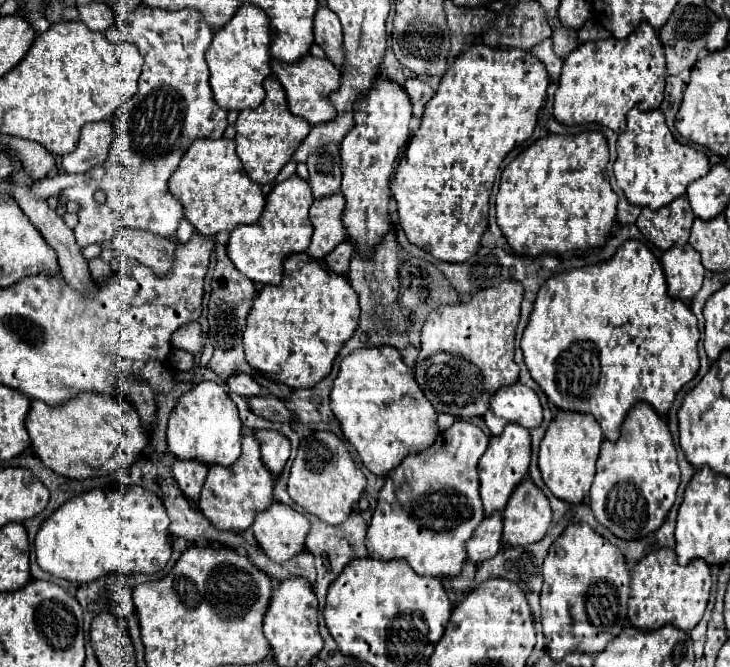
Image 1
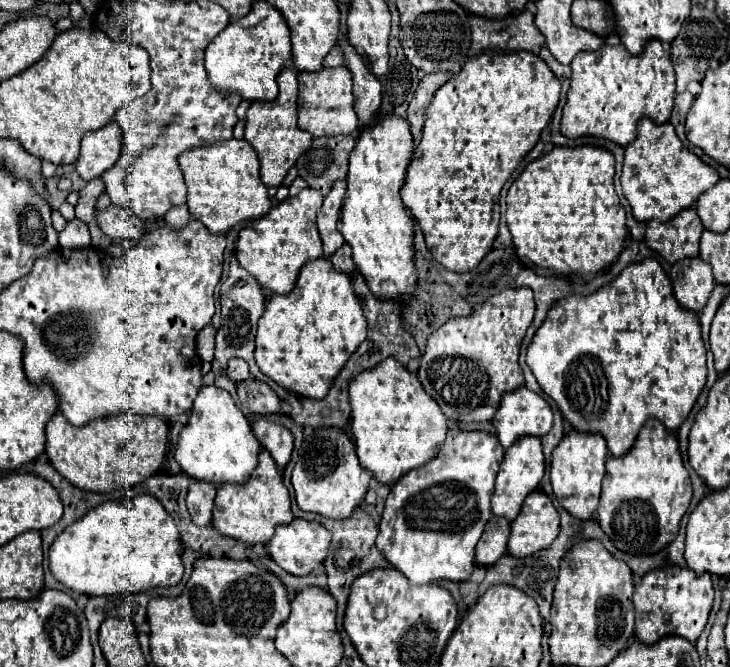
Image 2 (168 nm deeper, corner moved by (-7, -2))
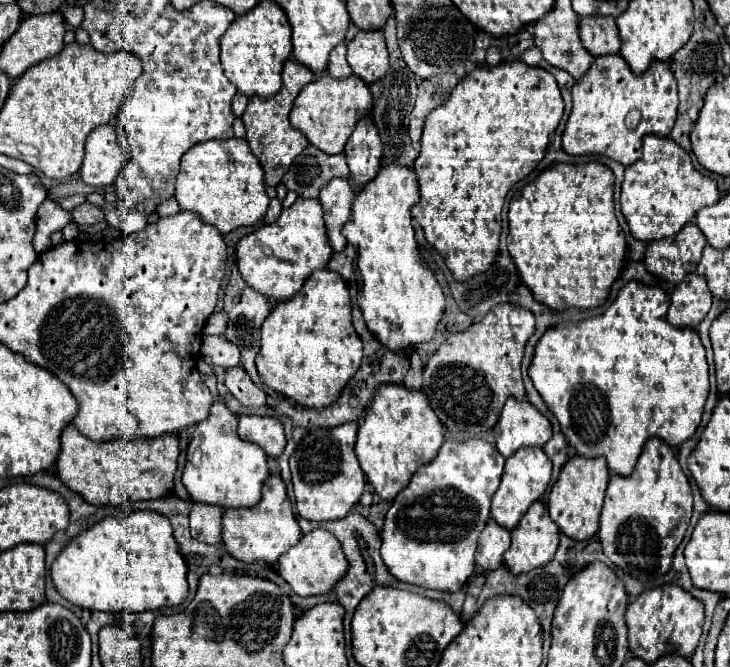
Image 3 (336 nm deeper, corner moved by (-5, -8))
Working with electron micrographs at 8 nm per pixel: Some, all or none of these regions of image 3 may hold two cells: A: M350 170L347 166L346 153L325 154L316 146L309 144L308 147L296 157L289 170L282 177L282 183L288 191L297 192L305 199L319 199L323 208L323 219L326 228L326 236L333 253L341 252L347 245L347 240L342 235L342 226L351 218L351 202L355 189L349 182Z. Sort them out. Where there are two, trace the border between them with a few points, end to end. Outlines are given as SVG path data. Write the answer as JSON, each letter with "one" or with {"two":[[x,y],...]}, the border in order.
{"A":{"two":[[348,179],[334,177],[319,192],[319,198]]}}

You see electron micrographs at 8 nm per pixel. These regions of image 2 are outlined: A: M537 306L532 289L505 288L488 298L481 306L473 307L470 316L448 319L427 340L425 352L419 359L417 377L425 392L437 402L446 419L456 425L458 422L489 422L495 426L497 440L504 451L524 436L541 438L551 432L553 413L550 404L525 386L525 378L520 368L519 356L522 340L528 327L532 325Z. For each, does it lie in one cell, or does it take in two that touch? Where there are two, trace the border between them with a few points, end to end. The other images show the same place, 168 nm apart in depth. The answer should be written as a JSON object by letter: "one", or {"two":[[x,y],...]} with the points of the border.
{"A":{"two":[[524,385],[522,384],[516,389],[507,391],[501,397],[491,421]]}}

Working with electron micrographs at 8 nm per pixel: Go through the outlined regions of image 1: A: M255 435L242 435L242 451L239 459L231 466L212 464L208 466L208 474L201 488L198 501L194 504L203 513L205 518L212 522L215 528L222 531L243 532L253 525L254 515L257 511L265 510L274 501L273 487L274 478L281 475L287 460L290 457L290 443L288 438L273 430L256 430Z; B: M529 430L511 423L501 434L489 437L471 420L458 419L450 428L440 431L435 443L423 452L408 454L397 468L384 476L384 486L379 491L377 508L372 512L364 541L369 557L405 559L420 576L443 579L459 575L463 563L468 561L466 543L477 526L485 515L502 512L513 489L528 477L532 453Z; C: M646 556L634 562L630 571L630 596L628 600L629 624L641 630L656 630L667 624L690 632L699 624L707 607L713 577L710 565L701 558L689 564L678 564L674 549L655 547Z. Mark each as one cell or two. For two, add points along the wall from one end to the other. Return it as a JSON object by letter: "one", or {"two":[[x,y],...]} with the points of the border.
{"A":{"two":[[255,435],[261,461],[274,477]]},"B":{"two":[[490,437],[477,463],[478,492],[485,514]]},"C":"one"}

